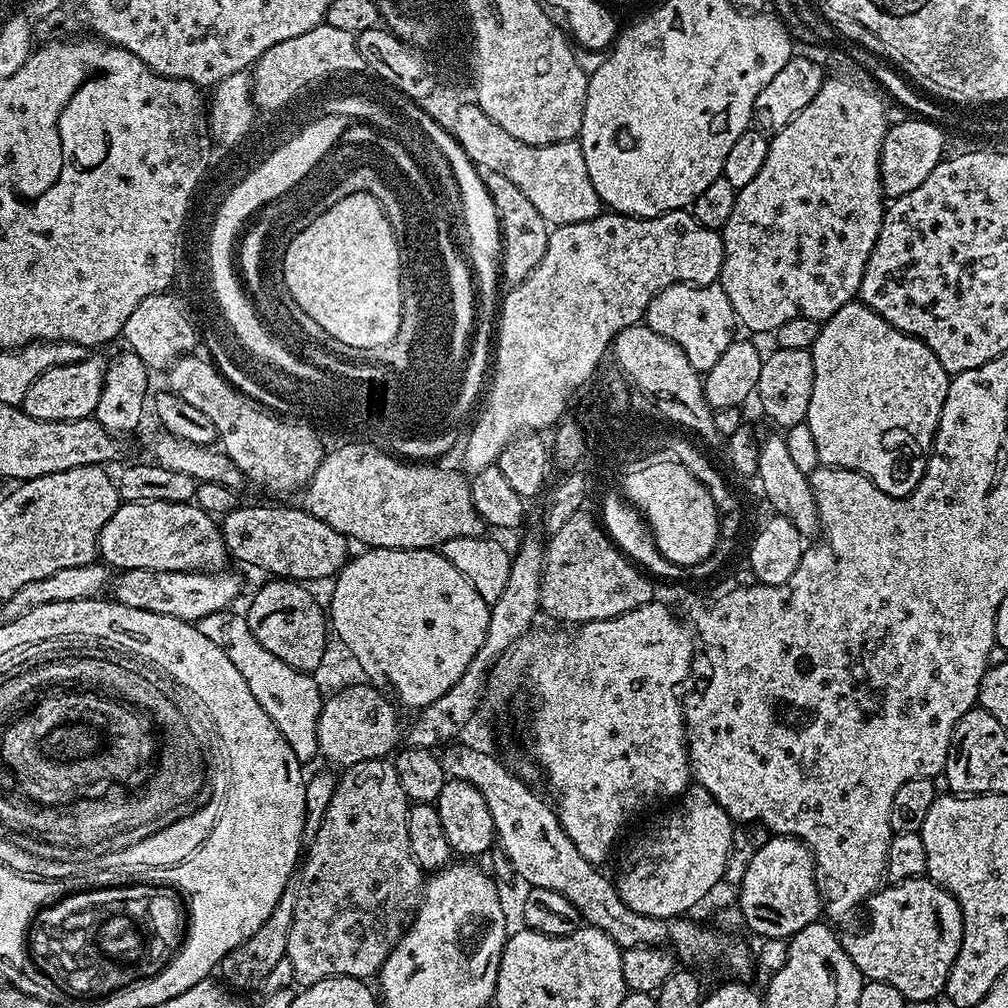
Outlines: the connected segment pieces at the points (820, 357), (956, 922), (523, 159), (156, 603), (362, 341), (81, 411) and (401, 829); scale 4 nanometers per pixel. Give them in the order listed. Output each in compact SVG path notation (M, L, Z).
M859 302L842 306L830 319L823 321L818 338L810 351L814 362L814 394L810 394L810 410L806 423L810 426L810 434L814 434L814 442L818 445L818 458L821 465L860 472L870 482L874 482L878 490L897 498L908 496L918 486L928 465L928 458L936 439L936 430L940 427L942 406L948 397L950 373L942 366L942 362L938 362L938 358L934 358L934 354L925 346L924 341L890 326L886 318L882 318L877 312Z
M917 878L881 887L868 897L867 908L872 915L872 924L866 925L857 936L843 941L846 954L850 954L865 981L886 982L901 992L905 1000L936 1000L943 993L954 958L958 958L962 946L964 919L958 902L933 880Z
M475 102L459 105L450 131L477 168L494 170L494 174L502 174L514 182L550 226L586 222L601 215L598 190L594 190L594 182L590 182L590 170L586 170L579 139L557 144L518 142L514 134L506 134L506 130L502 130L502 126L498 126L498 122L489 118Z
M125 568L115 577L110 592L115 603L125 604L134 610L162 614L170 618L195 622L206 614L231 609L240 596L240 576L236 572L171 572L170 570L142 570Z
M364 192L350 194L349 197L344 197L340 202L334 203L334 206L330 206L325 213L314 218L301 233L298 233L289 242L284 256L284 274L286 285L290 286L290 294L294 294L294 302L298 302L302 306L302 310L308 312L310 318L319 324L322 330L326 330L326 334L332 335L339 342L344 342L346 346L382 347L392 343L395 335L398 334L400 312L403 306L399 246L396 244L396 236L392 232L391 224L387 220L382 206L370 194Z
M96 354L85 355L83 360L78 362L70 362L70 366L54 366L54 370L46 370L46 374L42 374L39 378L32 383L26 390L24 395L23 410L26 414L30 414L30 418L38 418L39 420L45 420L46 422L66 422L67 420L86 420L89 419L95 413L98 406L98 394L102 394L102 382L104 381L104 375L108 369L108 360L105 357L92 356Z
M389 759L362 761L347 767L337 779L322 824L303 853L298 868L300 885L294 888L297 905L286 950L290 966L294 966L294 981L300 988L335 976L353 976L363 981L368 976L375 977L416 919L426 876L410 850L409 807L395 763Z

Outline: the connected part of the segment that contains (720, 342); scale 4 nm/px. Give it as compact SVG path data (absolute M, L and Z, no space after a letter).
M671 284L666 286L652 299L646 313L646 324L662 337L682 348L682 353L689 359L700 374L708 372L722 358L726 346L734 339L732 331L738 328L730 298L715 284Z

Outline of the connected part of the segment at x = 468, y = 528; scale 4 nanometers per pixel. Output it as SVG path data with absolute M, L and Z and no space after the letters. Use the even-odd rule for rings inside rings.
M341 443L325 455L324 461L302 490L302 507L314 518L334 526L349 541L368 548L439 549L450 538L485 535L486 525L476 509L469 477L463 471L439 468L436 462L413 462L370 444Z

